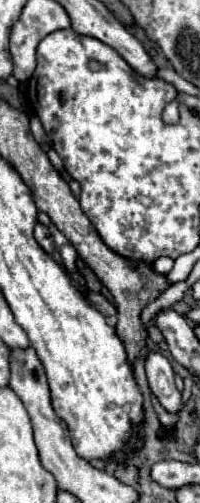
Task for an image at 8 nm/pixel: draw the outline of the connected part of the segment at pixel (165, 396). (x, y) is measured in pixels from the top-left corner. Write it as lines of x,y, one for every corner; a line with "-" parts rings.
149,352
145,358
145,370
151,392
157,396
161,406
169,414
177,414
183,406
183,400
181,400
181,392
175,388
175,380
173,380
175,374
169,360
157,352

